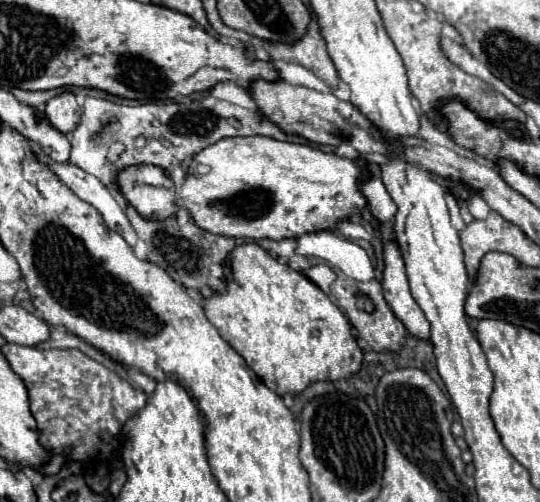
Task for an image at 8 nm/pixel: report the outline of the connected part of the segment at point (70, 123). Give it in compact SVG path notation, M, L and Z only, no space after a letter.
M65 91L51 101L47 101L45 115L49 117L51 125L59 129L61 133L71 133L79 125L81 119L81 107L75 101L75 95L71 91Z

